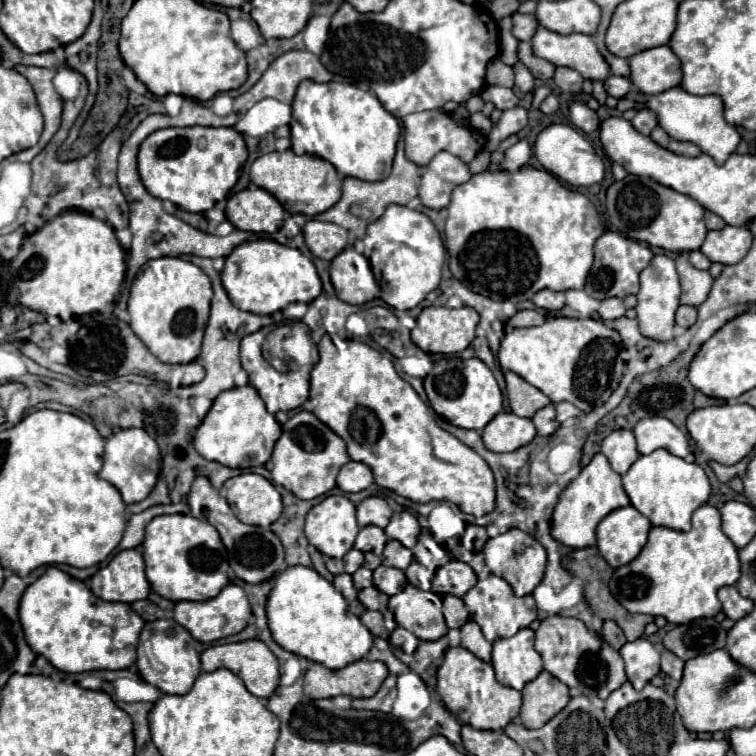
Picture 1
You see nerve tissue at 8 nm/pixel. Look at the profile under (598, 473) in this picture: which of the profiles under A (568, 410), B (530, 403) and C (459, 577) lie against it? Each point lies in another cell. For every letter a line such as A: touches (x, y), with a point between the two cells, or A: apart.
A: apart
B: apart
C: apart

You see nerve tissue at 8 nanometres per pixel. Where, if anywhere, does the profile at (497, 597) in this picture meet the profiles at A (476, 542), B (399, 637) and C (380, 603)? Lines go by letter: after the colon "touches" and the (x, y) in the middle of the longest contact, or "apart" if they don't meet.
A: apart
B: apart
C: apart

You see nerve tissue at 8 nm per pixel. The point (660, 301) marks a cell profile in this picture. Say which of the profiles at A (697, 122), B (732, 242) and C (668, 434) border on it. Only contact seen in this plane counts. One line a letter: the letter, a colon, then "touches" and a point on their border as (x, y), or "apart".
A: apart
B: apart
C: apart

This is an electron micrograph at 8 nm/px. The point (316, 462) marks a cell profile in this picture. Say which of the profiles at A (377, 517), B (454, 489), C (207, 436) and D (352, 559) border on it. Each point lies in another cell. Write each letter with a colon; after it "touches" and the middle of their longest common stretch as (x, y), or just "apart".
A: apart
B: touches (331, 430)
C: touches (277, 439)
D: apart

